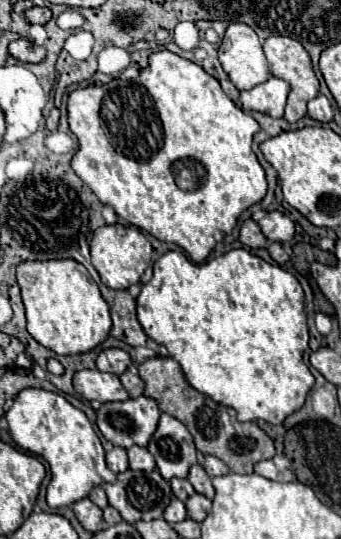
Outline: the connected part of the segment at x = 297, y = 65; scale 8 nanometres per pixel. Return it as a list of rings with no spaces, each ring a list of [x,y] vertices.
[[[269,37],[265,43],[263,43],[263,51],[265,51],[265,57],[267,57],[267,63],[269,63],[269,69],[273,73],[273,77],[277,79],[283,79],[291,85],[291,93],[289,93],[289,99],[287,99],[287,107],[285,107],[285,119],[289,123],[295,123],[299,121],[303,115],[307,115],[307,103],[319,93],[319,81],[313,73],[313,67],[311,67],[311,59],[307,55],[307,51],[303,49],[303,45],[291,37]]]

